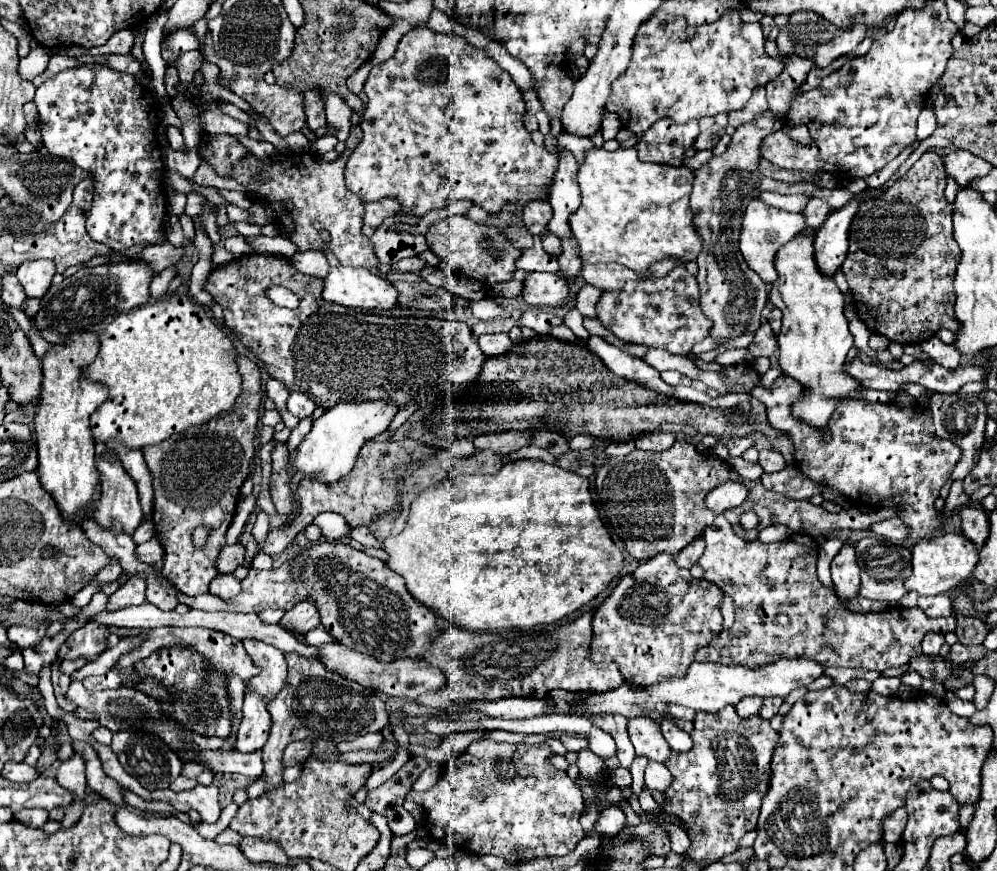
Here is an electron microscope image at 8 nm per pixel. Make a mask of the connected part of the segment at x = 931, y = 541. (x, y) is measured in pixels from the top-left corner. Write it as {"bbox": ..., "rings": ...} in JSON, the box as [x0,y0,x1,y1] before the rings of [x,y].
{"bbox":[905,534,979,596],"rings":[[[939,534],[933,538],[921,538],[913,546],[913,574],[905,582],[907,590],[915,590],[919,596],[935,596],[955,588],[979,560],[975,544],[961,534]]]}

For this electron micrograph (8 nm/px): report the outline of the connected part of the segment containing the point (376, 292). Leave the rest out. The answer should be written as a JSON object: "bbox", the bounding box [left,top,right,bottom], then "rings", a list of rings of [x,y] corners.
{"bbox":[323,268,397,310],"rings":[[[331,268],[325,278],[323,298],[349,308],[391,310],[397,306],[397,288],[367,268]]]}

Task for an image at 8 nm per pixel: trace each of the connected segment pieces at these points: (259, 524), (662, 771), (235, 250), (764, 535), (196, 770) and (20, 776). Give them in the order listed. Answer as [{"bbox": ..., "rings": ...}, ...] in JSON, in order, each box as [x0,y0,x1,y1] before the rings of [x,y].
[{"bbox":[252,512,269,554],"rings":[[[260,512],[257,514],[257,519],[252,530],[252,534],[255,540],[258,542],[256,554],[262,552],[262,545],[267,537],[268,532],[269,532],[269,516],[265,512]]]},{"bbox":[645,762,673,790],"rings":[[[649,762],[647,770],[645,770],[645,786],[651,790],[667,790],[673,782],[671,772],[667,770],[665,764],[657,764],[657,762]]]},{"bbox":[225,236,251,258],"rings":[[[231,236],[231,238],[227,238],[227,240],[225,240],[225,248],[227,248],[235,258],[239,258],[239,256],[243,256],[243,254],[249,254],[249,250],[251,250],[243,236]]]},{"bbox":[759,526,791,542],"rings":[[[771,526],[759,532],[759,540],[761,542],[781,542],[787,536],[791,536],[791,530],[787,530],[785,526]]]},{"bbox":[181,762,211,779],"rings":[[[187,762],[183,764],[181,775],[189,779],[196,779],[199,774],[201,774],[201,772],[204,772],[205,770],[211,769],[208,766],[203,766],[203,764],[196,762]]]},{"bbox":[1,762,37,782],"rings":[[[7,762],[5,766],[3,766],[3,772],[1,772],[1,776],[3,778],[7,778],[7,780],[13,780],[13,782],[31,782],[31,780],[35,780],[37,778],[37,772],[35,772],[35,768],[31,768],[31,766],[27,766],[25,762]]]}]

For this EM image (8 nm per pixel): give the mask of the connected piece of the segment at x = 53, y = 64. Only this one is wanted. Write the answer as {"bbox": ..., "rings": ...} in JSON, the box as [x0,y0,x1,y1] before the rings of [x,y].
{"bbox":[33,56,81,86],"rings":[[[51,56],[47,70],[43,72],[41,78],[35,78],[33,84],[35,84],[35,86],[41,86],[45,80],[49,80],[51,76],[55,76],[57,72],[67,70],[67,68],[73,68],[73,66],[79,66],[79,64],[81,64],[81,62],[79,62],[77,58],[69,58],[69,56]]]}

